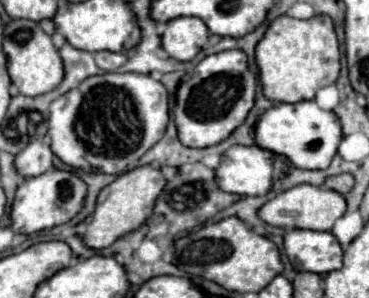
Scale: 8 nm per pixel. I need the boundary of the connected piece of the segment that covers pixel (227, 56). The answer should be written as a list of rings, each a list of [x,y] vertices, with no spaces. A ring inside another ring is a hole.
[[[224,50],[206,56],[190,74],[184,74],[178,94],[174,120],[182,144],[208,148],[224,142],[248,116],[256,100],[256,74],[248,66],[248,56],[240,50]]]

